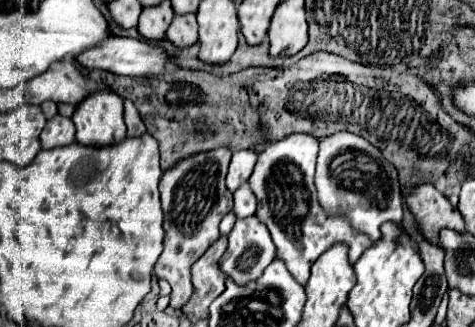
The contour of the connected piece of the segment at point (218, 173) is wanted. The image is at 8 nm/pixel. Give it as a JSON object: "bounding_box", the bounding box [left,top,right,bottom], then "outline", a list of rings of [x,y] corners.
{"bounding_box":[155,145,233,311],"outline":[[[221,145],[217,149],[181,159],[161,177],[159,191],[161,207],[165,213],[165,249],[155,263],[155,275],[169,281],[173,289],[169,305],[175,311],[181,311],[195,293],[195,287],[191,283],[191,265],[209,249],[213,241],[219,239],[219,223],[233,209],[233,193],[225,185],[231,157],[231,147]]]}

